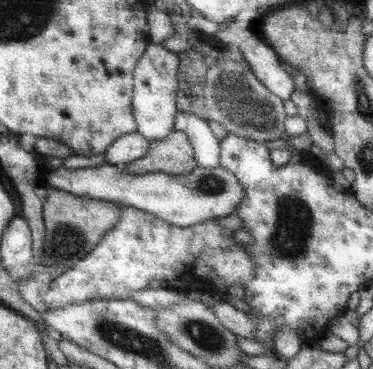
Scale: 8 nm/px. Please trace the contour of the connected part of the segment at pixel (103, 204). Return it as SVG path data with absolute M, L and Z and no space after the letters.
M51 188L48 190L46 201L43 205L43 216L45 221L45 255L35 260L27 279L18 281L22 297L36 312L45 314L48 307L44 304L39 293L39 288L50 284L56 277L62 275L67 269L73 267L84 256L96 247L97 243L110 231L121 216L123 205L108 200L94 199L93 197L80 197L73 193Z

